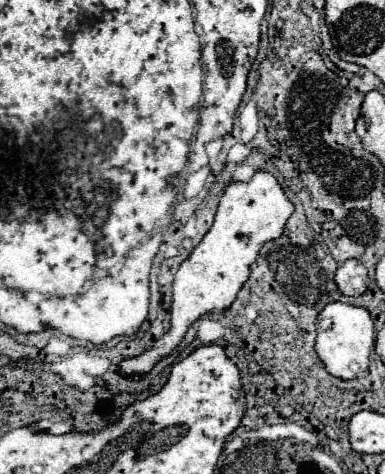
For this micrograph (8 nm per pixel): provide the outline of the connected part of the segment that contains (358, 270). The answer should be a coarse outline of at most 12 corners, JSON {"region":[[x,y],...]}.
{"region":[[359,260],[339,266],[335,284],[345,296],[367,290],[367,268]]}

